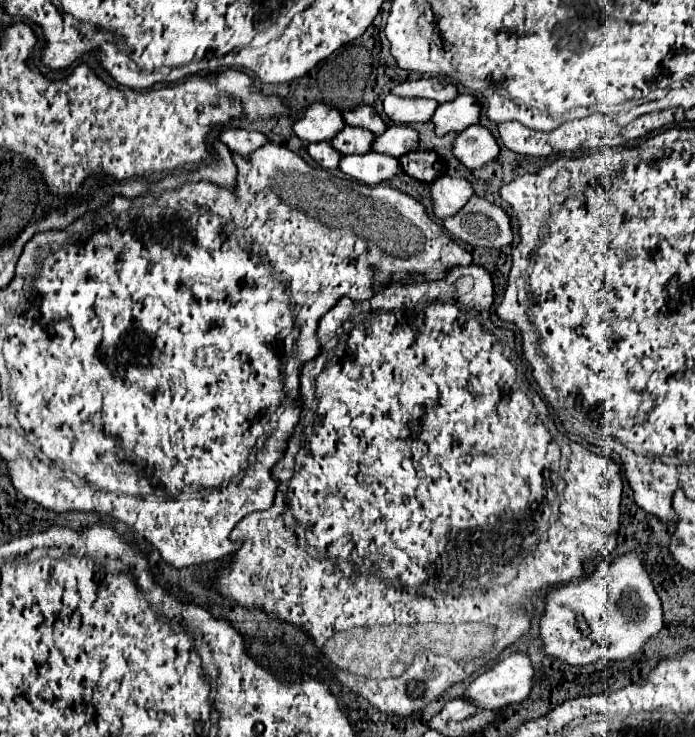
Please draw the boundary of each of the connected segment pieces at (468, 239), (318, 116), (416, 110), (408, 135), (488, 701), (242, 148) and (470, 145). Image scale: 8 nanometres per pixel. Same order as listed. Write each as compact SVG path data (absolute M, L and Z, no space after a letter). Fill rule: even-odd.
M474 195L458 215L444 219L444 227L452 237L474 247L500 249L514 239L510 215L478 195Z
M312 103L292 129L306 143L320 143L334 139L344 125L344 117L338 109L328 107L326 103Z
M388 93L384 97L384 113L394 123L418 123L430 121L432 111L436 111L438 103L434 99L400 99L398 95Z
M390 125L384 135L376 137L372 151L386 153L390 157L400 159L406 153L412 153L418 149L418 133L412 127L406 125Z
M512 653L470 683L464 697L482 709L500 709L524 701L534 685L530 655Z
M224 129L220 133L220 141L226 143L234 153L242 155L244 159L248 159L248 155L252 155L252 151L260 149L262 145L268 143L268 137L260 131L246 131L246 129Z
M472 125L462 131L454 141L454 155L468 167L480 169L486 163L494 161L500 153L500 147L490 133L490 129L482 125Z

